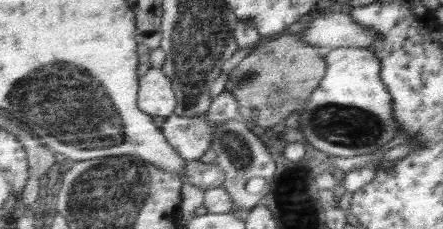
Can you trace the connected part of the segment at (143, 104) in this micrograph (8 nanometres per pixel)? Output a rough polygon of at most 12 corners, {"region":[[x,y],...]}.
{"region":[[151,67],[139,80],[139,109],[151,116],[174,115],[173,82]]}

